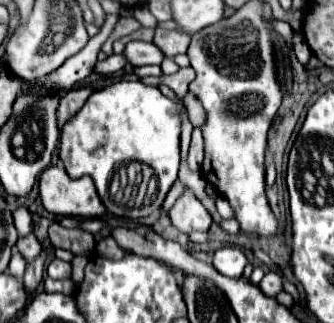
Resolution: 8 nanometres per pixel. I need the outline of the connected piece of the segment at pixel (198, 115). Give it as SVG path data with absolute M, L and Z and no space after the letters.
M187 92L182 100L186 107L189 121L193 123L193 127L201 127L205 123L206 113L199 99L192 92Z

